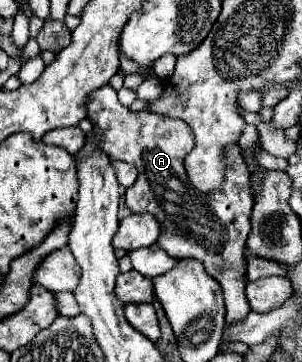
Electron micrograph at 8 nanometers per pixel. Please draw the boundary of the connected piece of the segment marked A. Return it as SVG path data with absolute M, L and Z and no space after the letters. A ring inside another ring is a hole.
M106 84L90 94L88 118L94 124L100 150L112 160L124 160L138 168L138 180L126 190L126 206L134 214L148 212L160 222L160 238L156 244L174 258L196 258L204 264L204 270L216 278L224 290L226 300L226 326L242 320L248 312L248 300L244 296L246 286L246 238L250 234L252 196L248 188L248 168L240 154L238 144L226 146L228 180L222 190L200 194L188 180L184 170L184 156L194 146L192 130L178 118L164 118L152 112L132 112L122 106L116 90Z

